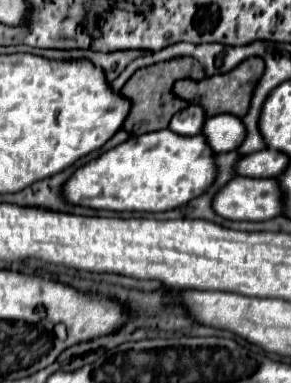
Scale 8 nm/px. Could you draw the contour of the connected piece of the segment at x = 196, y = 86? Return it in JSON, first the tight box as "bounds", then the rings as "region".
{"bounds":[175,56,265,118],"region":[[[255,56],[255,58],[247,58],[243,60],[237,68],[233,68],[227,74],[219,74],[219,76],[209,76],[203,80],[179,80],[175,84],[175,94],[191,104],[203,104],[205,112],[209,116],[217,116],[217,114],[235,114],[239,118],[243,118],[251,106],[251,98],[253,98],[253,90],[257,86],[257,82],[261,80],[265,72],[265,62]]]}

